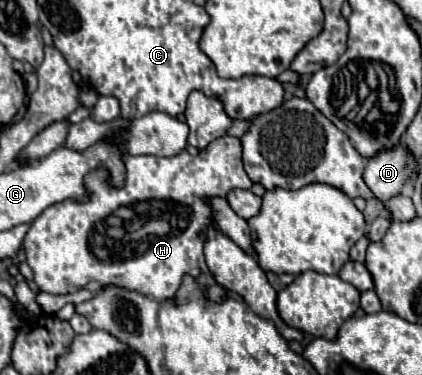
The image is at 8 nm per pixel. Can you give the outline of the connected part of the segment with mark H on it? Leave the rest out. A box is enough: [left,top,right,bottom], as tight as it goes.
[24,136,250,300]

